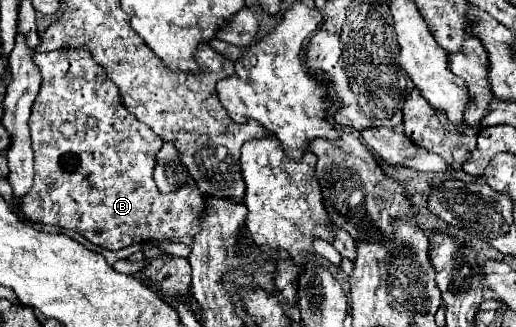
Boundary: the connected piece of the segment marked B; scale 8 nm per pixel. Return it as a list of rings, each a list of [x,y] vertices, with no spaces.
[[[78,47],[78,49],[58,49],[58,51],[50,51],[50,53],[36,53],[34,55],[34,63],[38,65],[40,73],[42,73],[42,87],[40,87],[40,93],[36,97],[36,103],[34,109],[32,109],[32,115],[30,115],[30,131],[32,131],[32,151],[34,151],[34,187],[32,191],[20,199],[20,209],[26,213],[26,217],[34,223],[46,223],[46,225],[60,225],[62,229],[74,229],[78,231],[80,235],[84,235],[92,245],[96,247],[104,247],[108,251],[120,251],[128,245],[134,245],[134,243],[146,243],[146,241],[154,241],[154,239],[180,239],[180,237],[186,237],[186,235],[196,235],[200,231],[200,219],[202,219],[202,213],[206,211],[206,203],[204,199],[200,199],[200,191],[196,191],[196,183],[192,177],[186,179],[186,185],[192,189],[192,193],[182,193],[176,191],[176,193],[160,193],[156,183],[154,183],[154,167],[156,167],[156,155],[158,151],[162,149],[162,139],[152,131],[148,129],[144,123],[140,123],[126,107],[124,103],[120,101],[120,91],[118,87],[108,79],[106,71],[102,67],[96,65],[96,61],[92,59],[90,51],[86,47]]]

